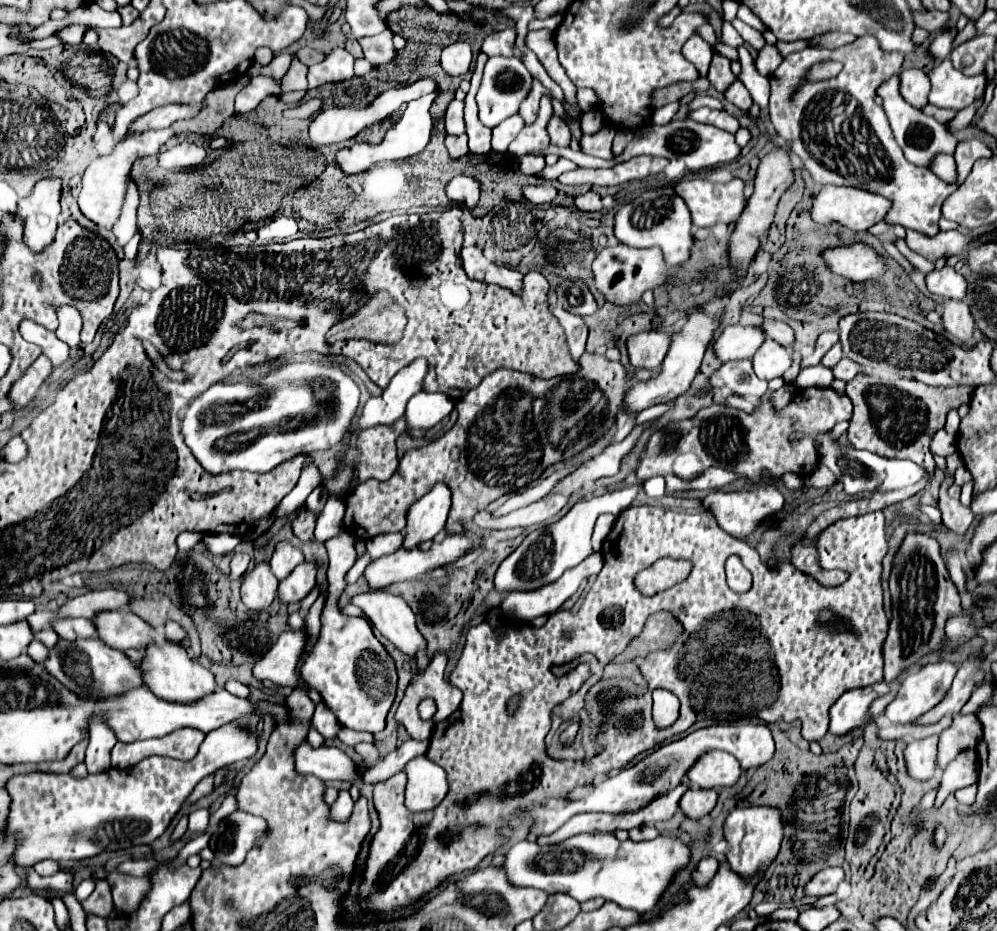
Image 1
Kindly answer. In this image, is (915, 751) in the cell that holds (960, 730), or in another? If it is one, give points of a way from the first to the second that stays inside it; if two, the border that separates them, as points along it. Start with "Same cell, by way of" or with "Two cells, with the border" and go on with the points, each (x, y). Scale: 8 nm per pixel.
Two cells, with the border (937, 769), (939, 746), (938, 736)

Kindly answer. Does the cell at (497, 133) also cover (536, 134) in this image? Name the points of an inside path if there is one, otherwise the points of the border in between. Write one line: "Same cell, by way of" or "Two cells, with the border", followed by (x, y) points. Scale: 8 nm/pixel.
Two cells, with the border (507, 153), (509, 145), (518, 137), (518, 134), (522, 131), (522, 128), (525, 128), (525, 126)

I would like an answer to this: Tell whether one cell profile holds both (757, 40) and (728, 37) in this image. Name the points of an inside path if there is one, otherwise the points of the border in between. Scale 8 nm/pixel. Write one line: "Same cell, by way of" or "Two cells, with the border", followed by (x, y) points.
Two cells, with the border (732, 23), (732, 26), (734, 26), (734, 28), (738, 31), (738, 34), (740, 34), (740, 36), (742, 36), (742, 38), (744, 39), (744, 43)

